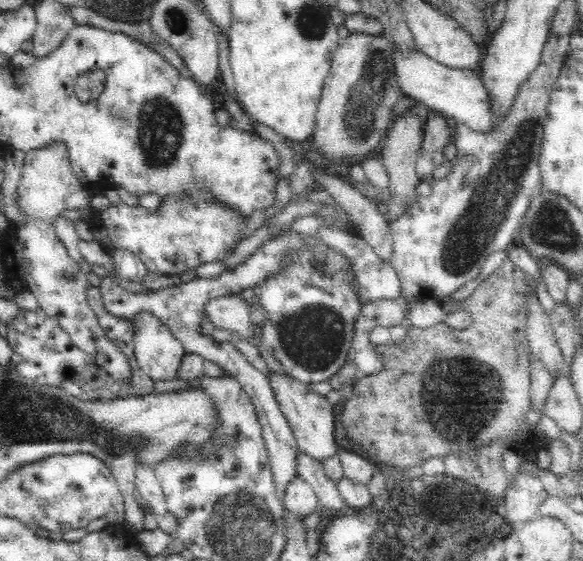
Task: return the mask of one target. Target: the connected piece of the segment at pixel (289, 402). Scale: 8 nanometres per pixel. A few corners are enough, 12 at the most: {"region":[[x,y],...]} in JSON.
{"region":[[288,374],[272,389],[299,454],[320,465],[337,456],[327,398]]}

